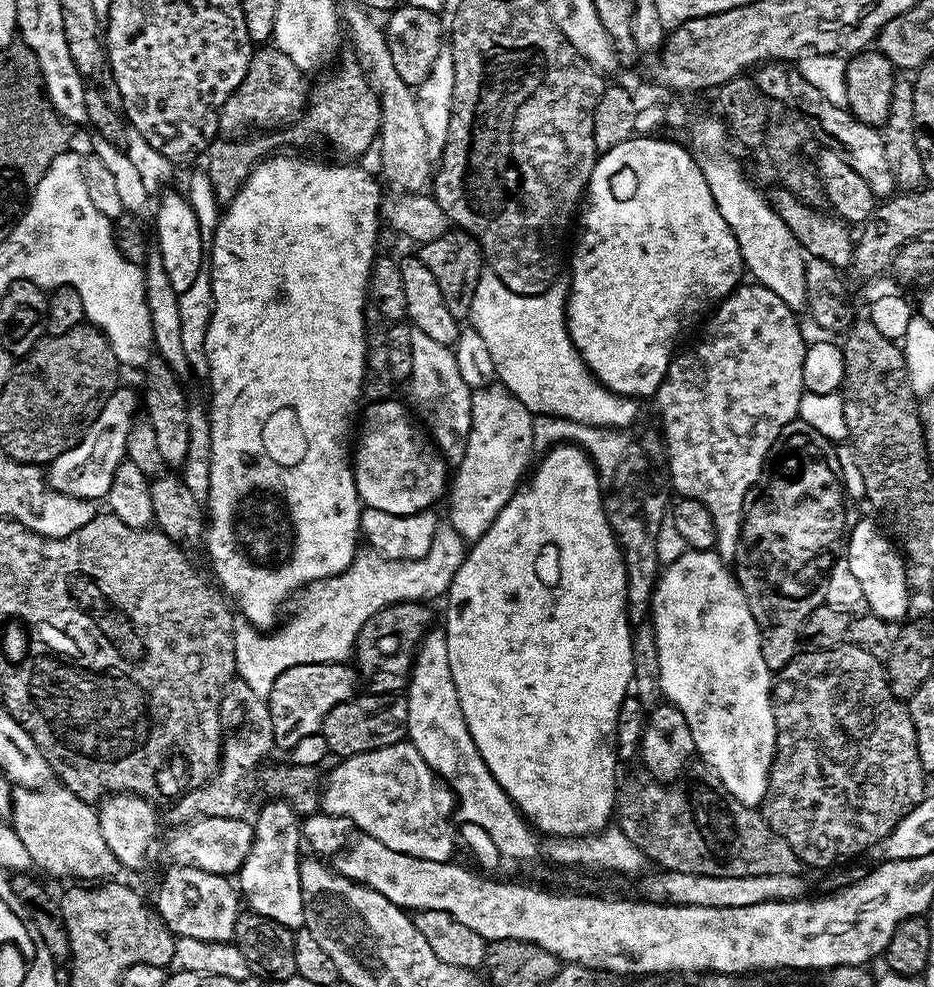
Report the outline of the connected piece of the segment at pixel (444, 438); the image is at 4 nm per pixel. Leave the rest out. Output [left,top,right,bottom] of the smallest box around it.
[406,328,473,466]

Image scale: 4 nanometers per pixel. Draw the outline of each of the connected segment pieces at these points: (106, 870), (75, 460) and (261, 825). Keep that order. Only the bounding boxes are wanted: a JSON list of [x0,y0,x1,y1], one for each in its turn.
[[12,786,122,878],[48,387,138,501],[238,798,305,930]]

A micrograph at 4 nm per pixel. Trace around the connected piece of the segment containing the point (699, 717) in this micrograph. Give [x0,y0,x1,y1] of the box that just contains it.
[650,550,776,808]

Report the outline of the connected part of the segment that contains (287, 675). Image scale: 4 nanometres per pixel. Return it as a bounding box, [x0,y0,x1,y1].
[266,663,358,750]

